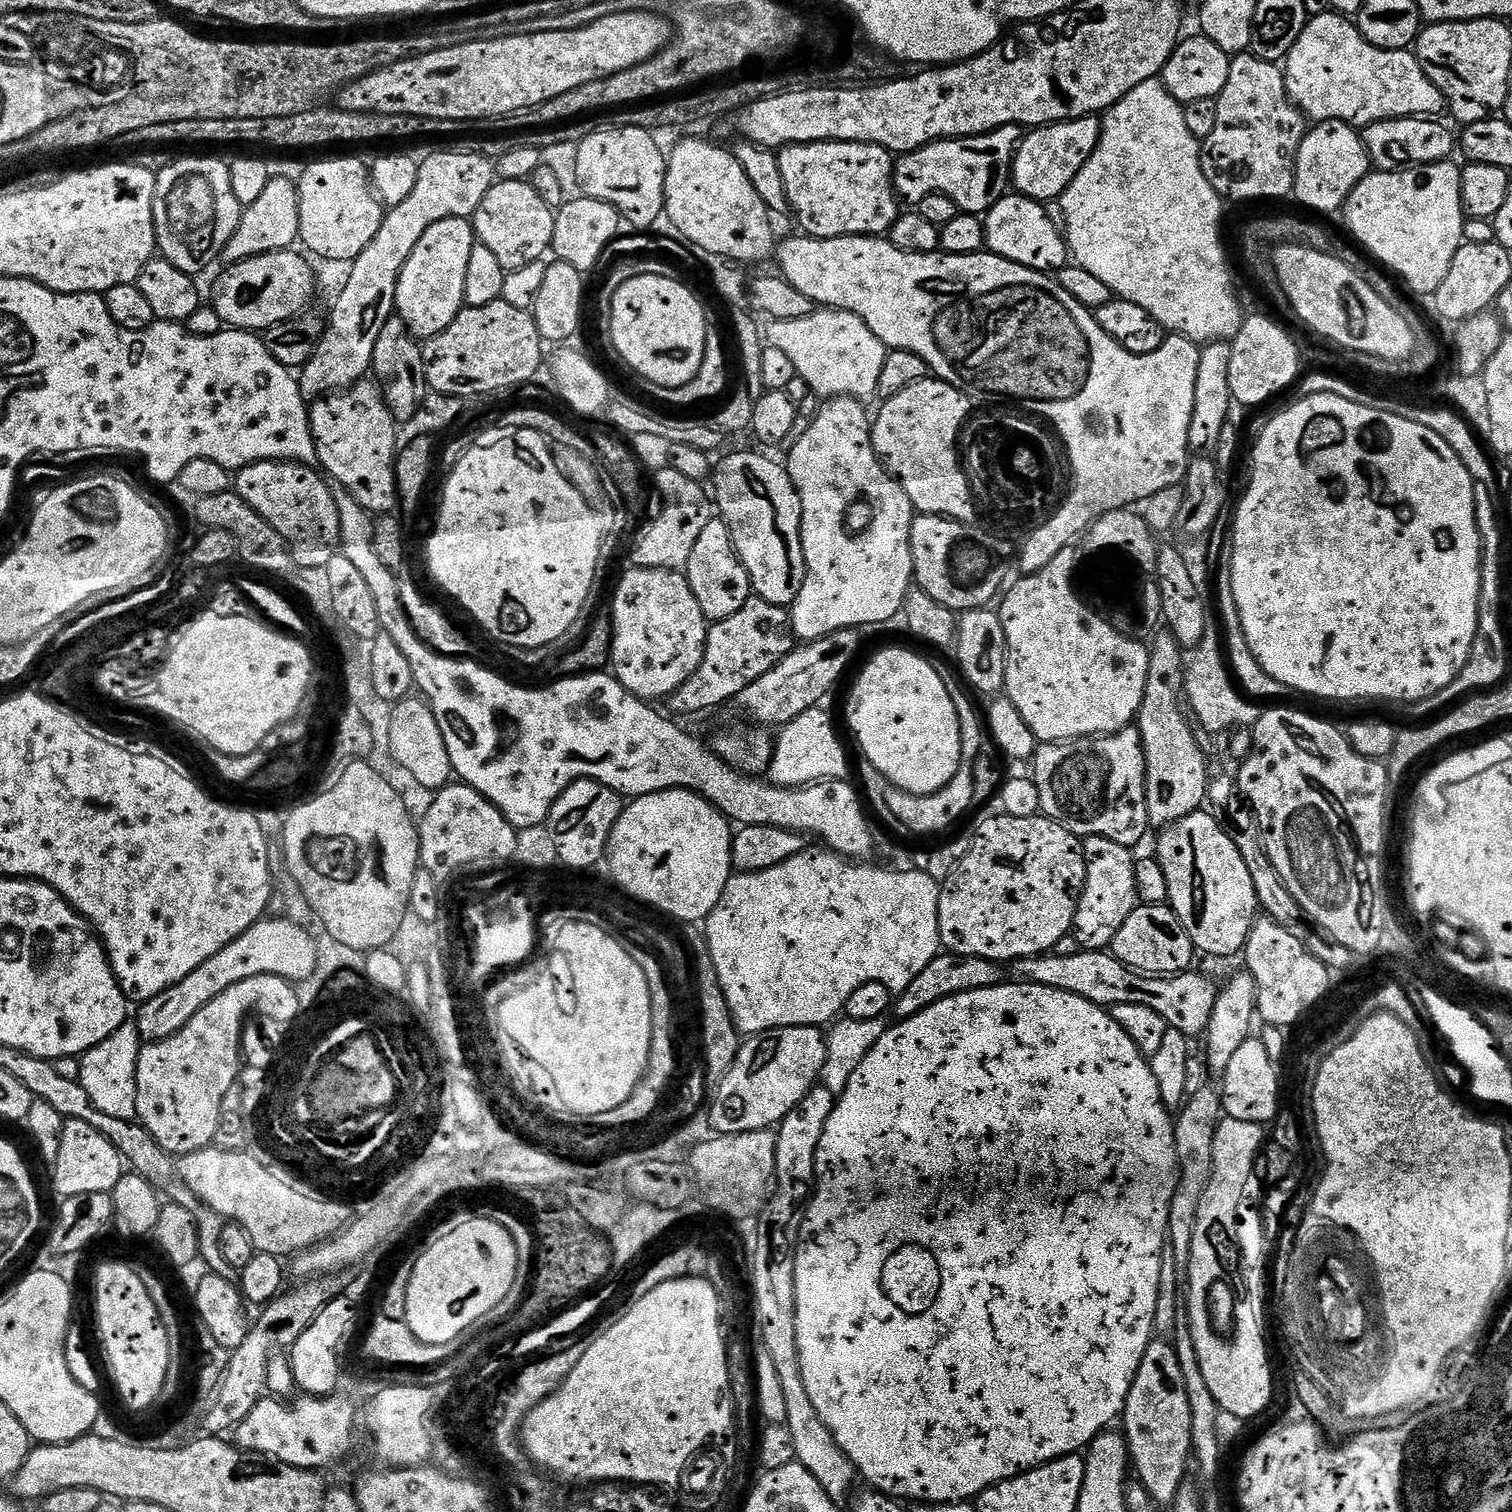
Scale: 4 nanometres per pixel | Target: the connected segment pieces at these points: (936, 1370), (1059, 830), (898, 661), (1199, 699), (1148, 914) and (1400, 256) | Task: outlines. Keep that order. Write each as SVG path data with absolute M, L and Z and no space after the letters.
M1005 982L993 988L947 996L934 1002L926 1010L888 1027L882 1038L874 1043L874 1048L866 1054L866 1058L859 1063L844 1092L833 1103L830 1118L826 1118L826 1130L822 1130L822 1142L818 1142L814 1191L803 1209L805 1212L795 1247L794 1294L798 1326L798 1362L802 1370L802 1382L806 1382L806 1394L810 1394L810 1402L814 1402L818 1418L822 1418L834 1442L838 1442L845 1458L856 1468L859 1479L865 1480L869 1489L883 1492L884 1495L901 1502L968 1502L998 1482L1021 1476L1032 1468L1042 1468L1060 1456L1071 1456L1087 1449L1092 1439L1105 1431L1115 1416L1117 1419L1123 1413L1130 1386L1142 1362L1142 1354L1146 1354L1146 1346L1150 1346L1156 1332L1154 1309L1158 1306L1158 1278L1162 1278L1162 1250L1166 1246L1170 1202L1174 1198L1178 1175L1173 1113L1162 1102L1162 1094L1158 1094L1158 1082L1154 1079L1149 1057L1143 1056L1138 1046L1134 1046L1130 1034L1126 1034L1126 1030L1122 1030L1122 1026L1114 1022L1109 1009L1066 990L1054 990L1050 986L1027 982L1015 983Z
M992 814L987 818L989 820L977 826L966 858L962 858L962 862L958 862L956 869L940 884L940 943L949 953L997 962L1015 962L1026 956L1051 953L1054 942L1069 935L1076 923L1076 903L1080 900L1086 878L1081 837L1043 814L1028 818Z
M884 648L861 670L860 677L857 678L856 685L852 688L852 697L848 700L848 724L852 727L852 732L856 735L856 740L860 743L860 748L864 751L865 758L881 772L879 775L910 794L929 796L938 790L942 790L942 786L946 786L946 782L950 782L950 778L954 778L954 774L960 765L958 710L954 710L954 702L950 698L950 693L946 690L945 684L942 683L942 678L938 678L938 670L935 663L931 659L929 661L923 660L918 653L911 652L908 648Z
M1209 628L1203 638L1193 648L1185 649L1183 658L1183 693L1185 701L1198 720L1197 725L1210 735L1218 736L1220 732L1233 728L1250 726L1255 723L1256 710L1233 684L1222 653L1219 633Z
M1162 904L1137 906L1130 918L1122 922L1118 934L1111 942L1110 951L1127 968L1150 976L1174 976L1193 967L1192 939L1186 934L1182 922L1171 907Z
M1452 163L1419 164L1417 168L1400 168L1397 172L1369 171L1368 176L1362 178L1362 182L1358 182L1358 186L1354 186L1350 198L1344 203L1342 209L1342 217L1344 216L1345 222L1348 223L1349 230L1356 235L1357 242L1370 255L1377 256L1377 258L1372 258L1379 261L1389 273L1395 274L1401 281L1404 279L1414 291L1421 292L1422 295L1428 297L1436 293L1438 286L1442 286L1442 278L1446 278L1447 272L1450 271L1450 262L1454 262L1454 254L1458 254L1461 244L1464 243L1464 221L1466 219L1466 213L1464 210L1464 199L1462 198L1462 178L1460 177L1462 168L1459 163L1457 165Z

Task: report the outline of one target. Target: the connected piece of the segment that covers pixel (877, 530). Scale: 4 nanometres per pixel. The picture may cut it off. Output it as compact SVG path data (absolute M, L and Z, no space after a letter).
M838 396L829 399L820 408L820 413L811 417L812 425L803 435L802 442L794 447L792 453L786 456L788 476L794 482L796 493L802 506L802 518L800 519L800 541L804 551L804 585L798 594L798 598L792 605L792 634L797 641L807 642L820 640L832 632L841 632L843 628L853 630L863 629L863 624L884 624L901 615L904 599L909 588L913 587L912 574L912 547L910 546L910 526L914 519L914 509L906 490L902 490L900 481L884 467L879 456L876 455L872 445L872 424L870 416L864 413L865 405L861 401L854 400L850 396Z

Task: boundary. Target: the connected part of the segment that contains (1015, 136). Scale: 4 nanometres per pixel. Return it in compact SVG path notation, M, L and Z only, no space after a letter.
M1007 124L984 136L933 140L925 148L903 153L895 161L892 184L905 205L919 206L930 194L946 194L964 214L987 214L1006 195L1012 179L1012 160L1020 147L1022 128Z

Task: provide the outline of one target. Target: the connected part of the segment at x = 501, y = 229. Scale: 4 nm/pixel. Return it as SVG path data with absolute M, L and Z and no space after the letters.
M497 179L486 198L478 202L478 210L470 219L478 243L498 257L505 272L513 272L549 255L556 212L538 196L538 190L529 181Z

